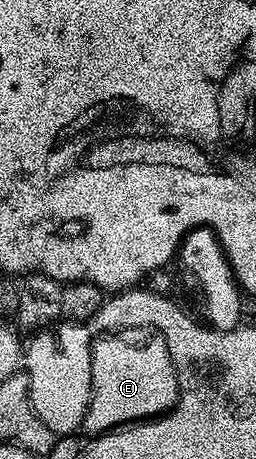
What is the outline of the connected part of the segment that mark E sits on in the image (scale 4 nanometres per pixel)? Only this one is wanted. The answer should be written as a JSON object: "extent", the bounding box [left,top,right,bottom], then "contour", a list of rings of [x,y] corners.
{"extent":[83,334,180,434],"contour":[[[104,334],[93,339],[90,373],[92,388],[88,392],[83,431],[103,434],[125,424],[155,418],[176,407],[180,387],[163,336],[144,334],[141,340],[135,340],[132,336],[135,335]]]}

